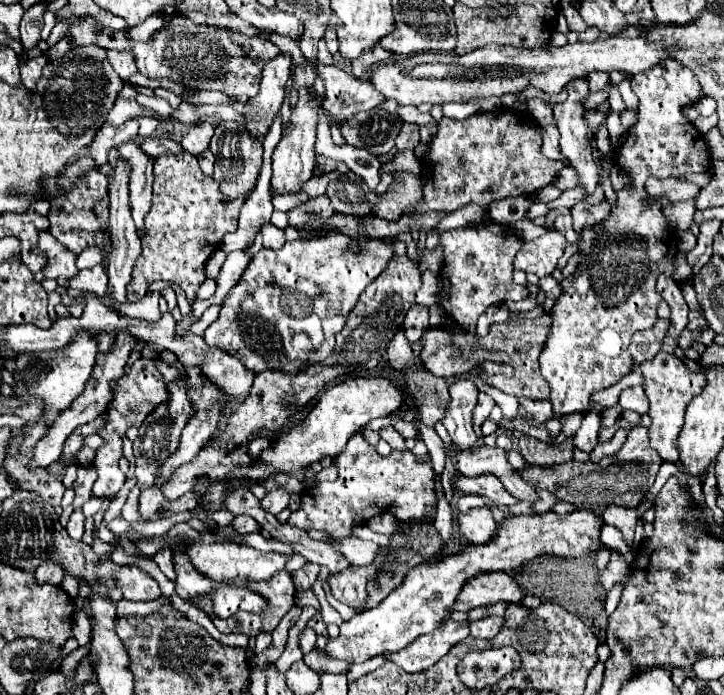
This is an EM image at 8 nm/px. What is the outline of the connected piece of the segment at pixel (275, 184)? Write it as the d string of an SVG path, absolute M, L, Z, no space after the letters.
M302 89L300 101L296 109L292 111L292 123L286 129L282 141L278 143L274 155L272 155L272 191L278 195L294 195L302 189L302 185L312 177L312 169L316 165L316 153L314 153L314 141L316 141L316 123L318 123L318 101L314 89Z

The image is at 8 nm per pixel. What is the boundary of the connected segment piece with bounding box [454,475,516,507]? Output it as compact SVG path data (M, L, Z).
M456 475L454 487L460 489L462 493L482 495L490 503L500 505L500 507L508 507L508 505L516 503L516 499L502 487L502 483L498 479L494 479L494 475L480 475L480 477L470 477L470 479Z

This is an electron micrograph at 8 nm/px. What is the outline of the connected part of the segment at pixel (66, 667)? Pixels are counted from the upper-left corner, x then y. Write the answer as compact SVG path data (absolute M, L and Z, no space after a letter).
M91 640L85 646L79 646L76 650L72 651L62 662L61 668L59 671L73 677L75 675L76 665L78 661L84 657L84 653L89 653L91 648Z

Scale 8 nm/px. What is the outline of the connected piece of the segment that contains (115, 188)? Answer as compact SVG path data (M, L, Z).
M118 149L110 151L110 163L114 165L114 177L110 179L110 235L112 235L112 251L110 251L110 267L108 267L108 297L116 299L118 303L126 301L126 285L130 283L130 273L134 269L136 259L140 257L142 243L136 235L136 227L130 215L128 207L128 189L126 189L126 177L128 177L128 167L122 163Z

